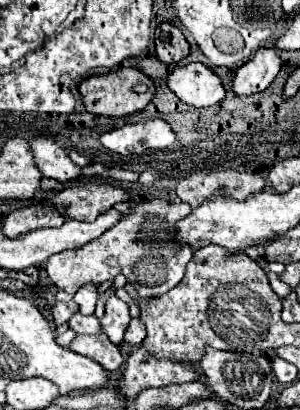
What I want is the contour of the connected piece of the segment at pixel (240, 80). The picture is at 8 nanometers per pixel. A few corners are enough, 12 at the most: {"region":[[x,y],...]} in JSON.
{"region":[[275,48],[235,70],[235,94],[265,90],[281,70]]}

